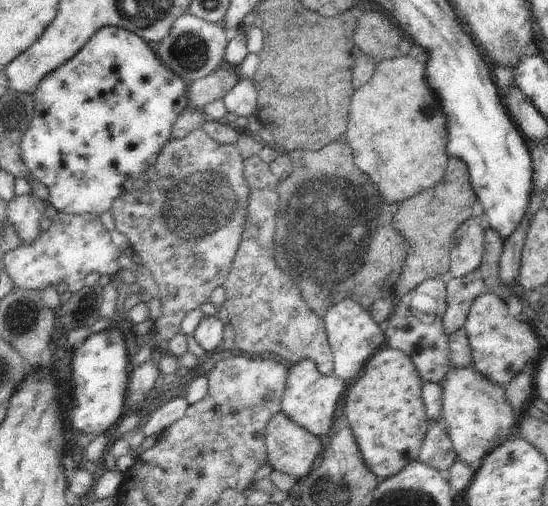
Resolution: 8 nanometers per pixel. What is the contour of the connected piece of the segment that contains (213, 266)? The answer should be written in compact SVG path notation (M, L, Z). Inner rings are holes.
M193 130L186 138L170 139L170 142L158 152L156 162L152 164L146 172L142 172L140 178L134 182L134 186L132 186L128 192L122 194L120 198L116 198L114 204L112 204L112 208L110 208L110 212L115 220L116 229L122 232L131 242L131 252L143 266L146 266L150 270L158 285L158 290L160 290L157 296L160 299L162 314L155 322L155 341L159 344L165 345L169 340L172 340L172 337L176 336L176 333L179 332L182 321L188 312L199 309L202 304L209 302L212 292L226 282L226 277L230 272L232 261L234 260L240 241L242 240L242 233L248 218L250 188L244 176L243 161L240 152L238 152L237 145L220 144L220 142L212 140L212 138L206 134L206 131Z

